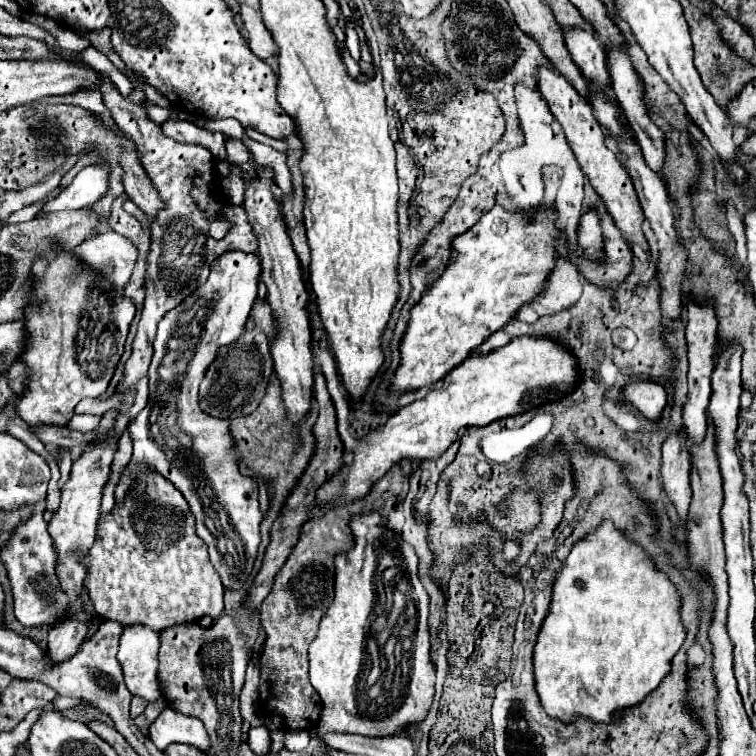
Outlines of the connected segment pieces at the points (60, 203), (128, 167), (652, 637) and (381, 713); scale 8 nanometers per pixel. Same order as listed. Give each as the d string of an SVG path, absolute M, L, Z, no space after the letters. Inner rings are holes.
M86 166L82 172L78 172L78 176L68 188L64 188L54 200L48 200L44 204L38 216L58 210L78 210L88 204L94 204L106 194L106 188L108 188L108 168Z
M122 150L120 154L120 166L124 170L122 184L130 200L142 208L150 218L156 216L156 212L162 208L162 200L158 196L158 190L154 190L152 182L148 180L144 168L138 162L138 156L134 150Z
M610 520L580 540L556 576L550 614L546 616L534 648L536 690L552 718L572 722L578 716L610 722L614 712L634 706L652 692L670 672L670 660L682 646L686 630L680 620L680 596L674 584L658 572L642 548L624 540Z
M366 514L366 516L354 516L352 522L352 532L356 538L356 546L346 552L346 554L338 554L334 564L336 564L336 592L334 592L334 600L328 606L326 614L322 616L320 622L320 630L316 640L310 644L310 684L314 684L314 688L318 690L320 698L322 698L322 714L320 714L320 722L318 722L318 730L320 732L340 732L340 734L362 734L362 736L388 736L394 734L400 728L406 728L408 724L416 724L420 720L426 718L426 712L432 704L432 696L434 696L434 666L430 664L430 642L428 642L428 596L426 590L420 584L418 578L418 556L414 552L412 546L404 544L390 528L382 526L382 518L378 514Z

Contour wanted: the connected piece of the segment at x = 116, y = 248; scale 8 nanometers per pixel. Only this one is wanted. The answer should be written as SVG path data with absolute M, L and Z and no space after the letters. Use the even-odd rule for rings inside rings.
M116 232L90 236L74 248L74 254L86 268L110 278L116 288L126 286L136 262L136 248Z

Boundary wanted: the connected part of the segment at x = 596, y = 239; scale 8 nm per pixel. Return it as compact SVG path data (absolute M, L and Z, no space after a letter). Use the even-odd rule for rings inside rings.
M594 210L586 212L580 218L580 226L576 232L576 242L584 250L588 258L602 258L602 228L598 224L598 216Z

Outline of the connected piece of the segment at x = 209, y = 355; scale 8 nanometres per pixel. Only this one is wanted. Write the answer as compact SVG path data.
M226 252L214 264L210 266L208 280L192 292L178 308L170 310L158 324L158 334L154 340L154 358L150 364L150 400L146 408L136 416L136 420L130 424L132 442L134 442L134 456L122 474L121 481L117 485L115 507L119 508L124 501L126 490L131 486L131 472L134 472L142 464L152 464L158 468L158 472L168 478L188 500L192 514L196 516L196 534L204 540L208 546L210 562L218 570L222 584L230 590L240 588L246 582L246 576L250 574L258 544L260 544L260 504L258 504L258 484L242 476L238 472L236 454L228 448L232 448L232 436L228 428L228 420L218 420L212 416L206 416L202 408L198 408L198 386L202 382L202 376L206 374L206 368L214 362L214 356L218 350L226 344L232 344L238 340L238 336L244 330L244 324L248 320L252 302L258 294L258 278L260 278L260 256L258 254L244 254L244 252Z

